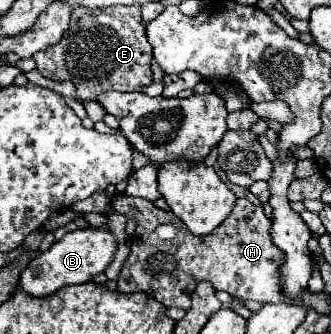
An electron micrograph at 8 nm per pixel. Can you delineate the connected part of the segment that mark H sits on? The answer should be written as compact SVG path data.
M117 194L111 206L115 212L139 222L135 234L131 236L131 254L117 280L119 292L147 292L167 308L173 306L185 310L185 300L189 300L195 286L207 280L215 290L225 290L239 300L287 300L279 284L279 264L283 262L283 252L279 252L271 240L271 220L265 216L261 206L255 206L245 198L237 200L223 224L207 236L187 232L185 224L173 212L159 210L153 202L143 198Z

